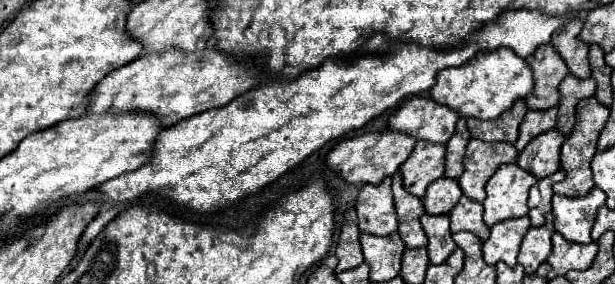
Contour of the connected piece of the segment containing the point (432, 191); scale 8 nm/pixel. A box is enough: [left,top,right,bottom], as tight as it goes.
[423,178,461,214]

